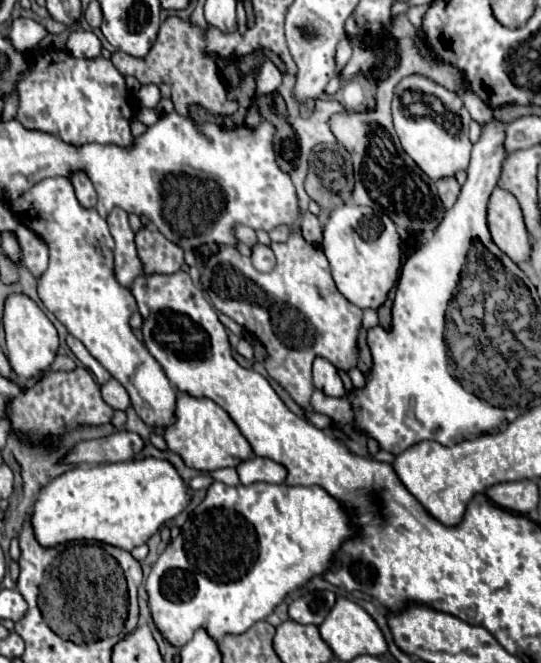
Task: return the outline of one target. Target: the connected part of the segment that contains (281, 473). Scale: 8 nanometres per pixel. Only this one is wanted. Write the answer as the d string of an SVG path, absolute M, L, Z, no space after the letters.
M253 456L237 466L237 474L239 474L241 484L255 484L255 482L281 484L281 482L285 482L287 470L269 458Z

